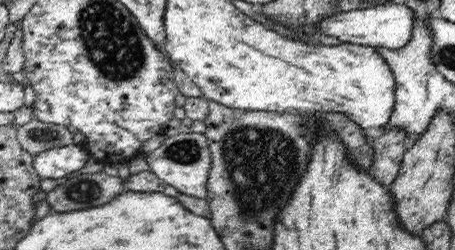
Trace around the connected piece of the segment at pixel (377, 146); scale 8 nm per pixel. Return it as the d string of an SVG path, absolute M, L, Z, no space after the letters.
M400 129L380 134L372 142L374 160L368 169L368 175L372 175L372 179L388 187L398 174L404 153L409 147L406 133Z

